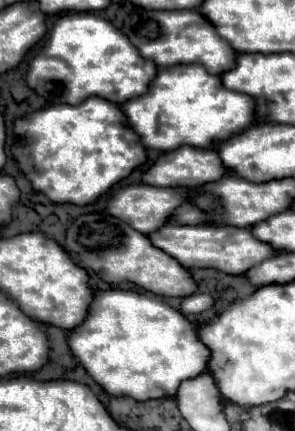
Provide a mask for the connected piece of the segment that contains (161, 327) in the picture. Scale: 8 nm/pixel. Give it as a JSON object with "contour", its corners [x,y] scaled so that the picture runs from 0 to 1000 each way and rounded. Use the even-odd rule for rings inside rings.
{"contour":[[[454,673],[332,677],[298,738],[231,784],[244,821],[366,914],[461,928],[583,923],[617,882],[705,854],[705,803],[664,784],[664,756],[529,687]]]}

